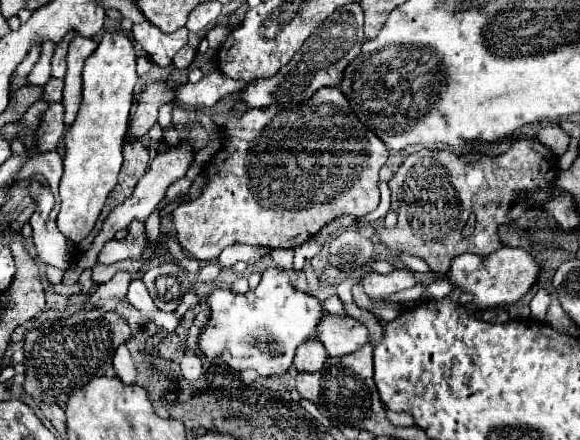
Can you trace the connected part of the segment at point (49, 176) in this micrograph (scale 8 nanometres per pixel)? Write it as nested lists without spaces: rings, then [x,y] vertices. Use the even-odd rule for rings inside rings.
[[[57,151],[53,153],[39,153],[31,159],[27,159],[17,175],[17,181],[30,181],[32,179],[32,174],[37,173],[37,175],[43,175],[47,181],[49,181],[49,187],[53,191],[53,195],[57,197],[57,205],[51,213],[51,219],[55,219],[57,211],[59,211],[59,193],[57,193],[57,187],[59,187],[59,179],[63,175],[63,161],[59,157]]]

